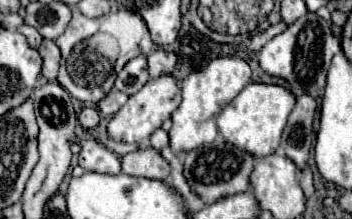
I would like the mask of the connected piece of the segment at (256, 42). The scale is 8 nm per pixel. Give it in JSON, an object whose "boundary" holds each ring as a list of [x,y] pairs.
{"boundary":[[[280,21],[278,25],[270,25],[268,29],[264,29],[262,33],[256,33],[252,39],[250,39],[250,43],[248,43],[248,49],[252,49],[252,51],[258,51],[258,49],[262,49],[274,35],[278,35],[278,33],[282,33],[284,29],[286,29],[288,25],[284,23],[284,21]]]}

